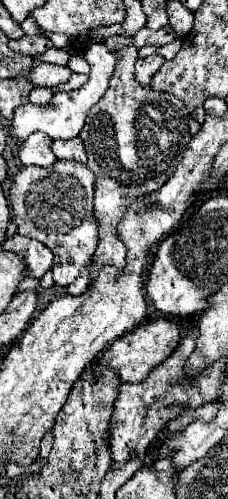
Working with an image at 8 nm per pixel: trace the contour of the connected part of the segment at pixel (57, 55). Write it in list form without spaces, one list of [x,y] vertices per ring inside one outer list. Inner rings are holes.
[[[50,48],[45,53],[37,55],[33,58],[32,69],[40,62],[48,62],[58,65],[66,65],[70,59],[70,54],[66,50]]]

